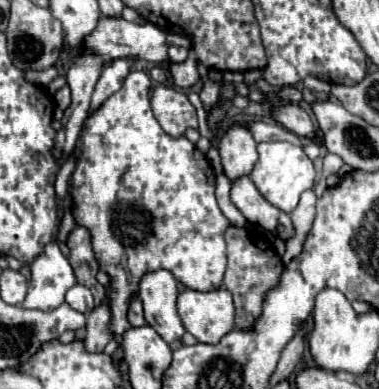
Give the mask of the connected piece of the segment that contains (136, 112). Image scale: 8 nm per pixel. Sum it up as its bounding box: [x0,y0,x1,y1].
[69,71,229,343]

